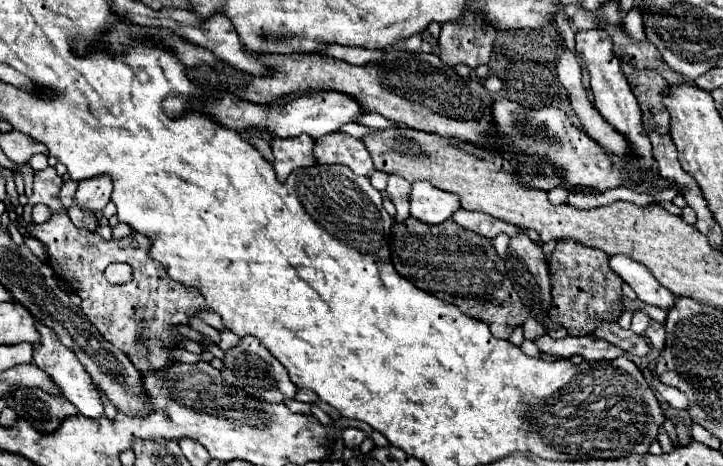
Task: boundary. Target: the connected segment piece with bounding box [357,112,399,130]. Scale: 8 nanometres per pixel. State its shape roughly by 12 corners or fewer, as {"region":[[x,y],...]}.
{"region":[[379,114],[363,116],[359,124],[375,130],[397,128],[393,120]]}

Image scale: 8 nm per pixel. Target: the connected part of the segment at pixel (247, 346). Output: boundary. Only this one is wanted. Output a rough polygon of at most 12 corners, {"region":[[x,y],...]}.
{"region":[[255,336],[225,352],[221,378],[269,404],[295,398],[287,368]]}

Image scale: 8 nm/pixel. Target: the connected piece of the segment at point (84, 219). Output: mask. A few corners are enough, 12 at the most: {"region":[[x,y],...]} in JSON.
{"region":[[75,204],[69,208],[69,218],[77,228],[95,232],[97,216]]}

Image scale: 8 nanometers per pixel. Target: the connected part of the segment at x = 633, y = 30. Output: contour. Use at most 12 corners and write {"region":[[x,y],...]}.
{"region":[[631,8],[625,16],[625,32],[643,38],[643,10]]}

